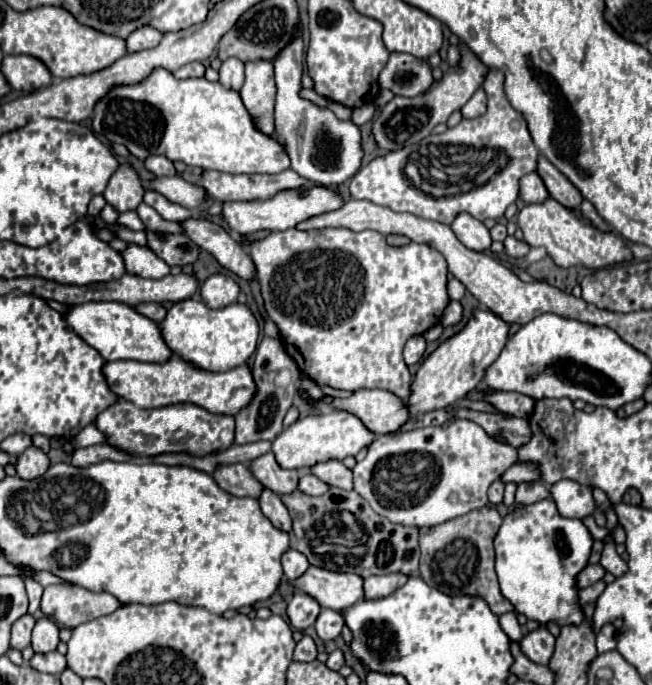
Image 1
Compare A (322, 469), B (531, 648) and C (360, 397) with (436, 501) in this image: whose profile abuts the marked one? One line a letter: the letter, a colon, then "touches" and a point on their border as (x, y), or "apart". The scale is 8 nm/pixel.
A: touches (351, 479)
B: apart
C: touches (383, 434)

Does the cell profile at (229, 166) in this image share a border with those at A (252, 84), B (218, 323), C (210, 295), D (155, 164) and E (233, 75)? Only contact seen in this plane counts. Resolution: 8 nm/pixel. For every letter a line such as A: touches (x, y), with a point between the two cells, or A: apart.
A: touches (252, 117)
B: apart
C: apart
D: touches (159, 154)
E: touches (226, 87)

